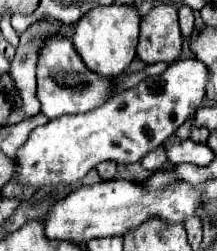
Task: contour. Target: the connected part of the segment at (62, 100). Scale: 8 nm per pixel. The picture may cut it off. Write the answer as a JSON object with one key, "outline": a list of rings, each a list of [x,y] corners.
{"outline":[[[50,36],[46,40],[44,48],[40,48],[40,64],[36,66],[36,76],[38,76],[36,98],[42,104],[42,112],[50,120],[64,114],[88,112],[104,104],[112,96],[112,80],[90,72],[76,54],[72,40],[66,36]]]}

